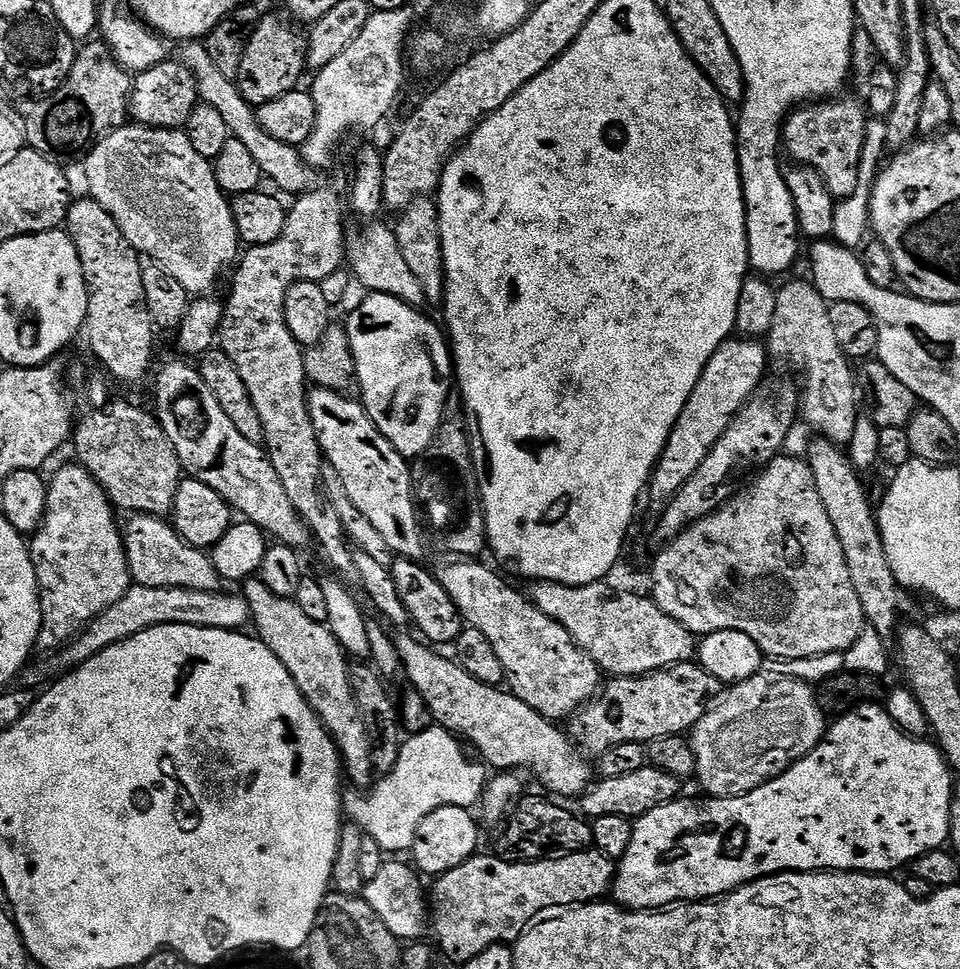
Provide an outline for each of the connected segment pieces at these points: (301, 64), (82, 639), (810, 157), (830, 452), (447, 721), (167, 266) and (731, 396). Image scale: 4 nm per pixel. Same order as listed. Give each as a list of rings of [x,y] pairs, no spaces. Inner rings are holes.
[[[261,15],[250,38],[250,46],[246,46],[246,54],[242,54],[242,66],[234,81],[248,104],[259,106],[274,102],[274,98],[282,98],[282,94],[287,92],[297,91],[299,84],[296,83],[303,78],[308,68],[308,38],[299,30],[301,31],[291,19]]]
[[[133,583],[128,592],[122,594],[118,602],[114,602],[114,606],[110,606],[102,615],[90,621],[72,643],[65,644],[55,653],[56,664],[61,668],[59,671],[67,674],[79,664],[84,664],[90,658],[94,658],[94,654],[154,626],[181,624],[199,628],[247,629],[252,618],[250,606],[244,601],[243,595],[227,596],[226,592],[224,590],[207,592],[185,588],[151,588]]]
[[[825,98],[809,102],[788,113],[782,125],[782,148],[793,156],[797,165],[814,169],[837,201],[844,201],[858,187],[859,162],[869,113],[856,100]]]
[[[823,436],[816,438],[808,448],[806,459],[811,466],[819,498],[834,524],[836,539],[843,547],[850,578],[853,579],[854,590],[857,591],[859,602],[862,604],[865,621],[885,640],[890,640],[891,637],[893,639],[900,628],[898,620],[902,589],[886,557],[874,506],[870,504],[860,478],[861,473],[851,461],[851,457],[835,442]]]
[[[412,636],[395,637],[402,672],[408,675],[408,684],[425,700],[431,719],[437,725],[455,733],[468,744],[472,743],[480,751],[479,759],[489,769],[529,768],[550,791],[557,792],[552,793],[557,797],[579,798],[588,791],[594,780],[593,765],[591,768],[587,764],[585,753],[573,745],[563,727],[526,706],[526,702],[511,690],[495,688],[486,682],[478,682],[478,678],[470,678],[455,659],[439,656],[435,647]]]
[[[135,122],[127,126],[117,126],[97,139],[83,163],[86,166],[86,174],[90,178],[91,199],[98,201],[112,215],[114,222],[118,222],[118,230],[122,230],[126,242],[130,242],[130,246],[141,256],[149,256],[154,262],[158,262],[158,266],[162,266],[162,270],[166,270],[170,278],[176,279],[188,291],[189,297],[199,298],[209,295],[213,291],[211,288],[215,286],[216,279],[223,274],[224,268],[231,269],[237,263],[242,252],[242,241],[236,229],[236,219],[232,213],[229,197],[222,191],[220,183],[216,180],[215,167],[206,158],[202,158],[198,150],[194,150],[187,131],[174,128],[148,128],[145,124]]]
[[[732,336],[715,351],[706,369],[703,370],[698,385],[694,388],[689,402],[675,423],[675,428],[668,439],[667,446],[656,463],[651,481],[646,489],[646,496],[652,499],[657,510],[663,509],[672,501],[698,466],[702,464],[706,454],[713,448],[718,438],[726,432],[733,418],[752,399],[765,379],[768,353],[759,339]]]

